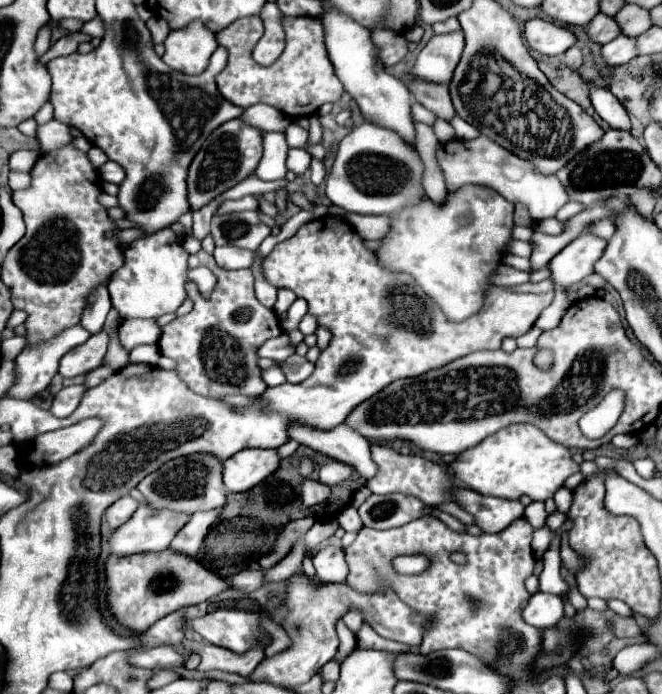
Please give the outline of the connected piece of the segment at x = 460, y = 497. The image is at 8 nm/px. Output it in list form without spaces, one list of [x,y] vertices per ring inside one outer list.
[[[457,488],[457,504],[477,518],[477,526],[487,534],[497,534],[505,530],[513,520],[523,516],[525,506],[519,500],[489,498],[481,496],[469,488]]]

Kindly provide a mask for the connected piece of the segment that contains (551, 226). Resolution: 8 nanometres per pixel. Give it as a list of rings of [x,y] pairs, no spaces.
[[[555,218],[541,220],[541,222],[533,224],[533,228],[537,228],[539,232],[545,232],[545,234],[561,234],[565,230],[565,226],[559,220],[555,220]]]

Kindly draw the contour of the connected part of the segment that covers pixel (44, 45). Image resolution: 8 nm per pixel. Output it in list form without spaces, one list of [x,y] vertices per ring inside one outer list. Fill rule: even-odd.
[[[45,24],[41,30],[39,30],[39,34],[37,34],[37,42],[35,42],[35,52],[37,52],[37,56],[43,56],[49,48],[51,48],[51,24]]]

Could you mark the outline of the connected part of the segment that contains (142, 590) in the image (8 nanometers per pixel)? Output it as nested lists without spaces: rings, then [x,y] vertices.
[[[173,550],[163,552],[141,552],[133,556],[109,556],[107,558],[107,588],[109,588],[109,608],[115,620],[135,632],[145,632],[159,618],[181,610],[191,604],[209,600],[221,594],[229,584],[205,568],[197,556],[179,554]]]

